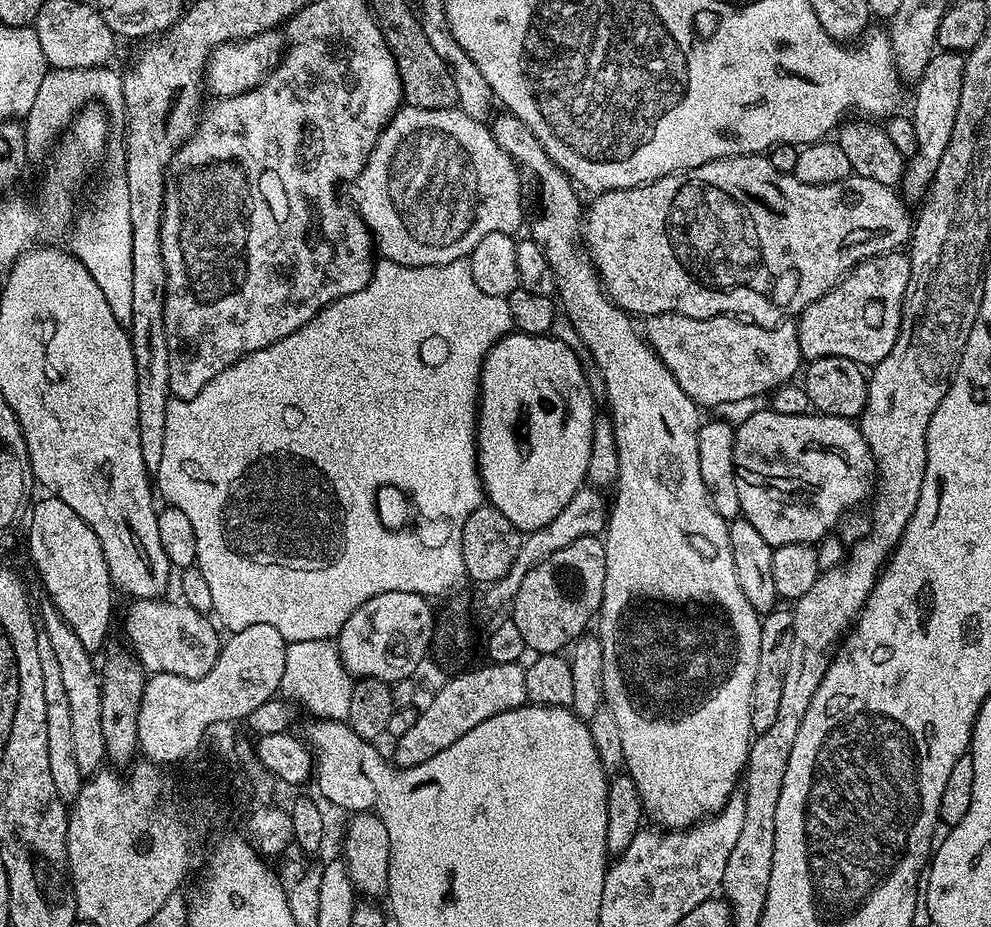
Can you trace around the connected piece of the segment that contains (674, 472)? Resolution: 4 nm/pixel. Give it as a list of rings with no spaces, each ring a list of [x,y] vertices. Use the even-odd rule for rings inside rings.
[[[503,114],[496,121],[491,121],[492,136],[510,154],[521,169],[532,168],[536,180],[540,183],[540,213],[532,220],[531,239],[543,250],[552,267],[552,277],[556,279],[558,289],[558,304],[566,315],[567,323],[578,334],[581,345],[592,351],[592,360],[604,379],[604,396],[608,399],[607,411],[612,418],[614,442],[618,446],[618,478],[614,483],[616,501],[613,499],[608,513],[608,526],[602,533],[604,541],[604,557],[606,558],[606,586],[602,594],[602,602],[598,613],[600,629],[598,635],[602,642],[602,690],[604,703],[614,714],[618,731],[622,737],[622,754],[624,755],[624,768],[626,774],[636,783],[640,801],[644,807],[645,817],[653,820],[653,825],[664,830],[679,830],[690,828],[693,824],[709,817],[726,803],[732,793],[737,791],[742,780],[742,773],[748,763],[748,747],[752,744],[754,733],[750,722],[750,698],[754,690],[754,674],[758,674],[758,646],[762,646],[760,633],[761,613],[746,602],[746,594],[742,594],[742,586],[738,586],[738,574],[734,574],[734,554],[730,554],[729,521],[724,520],[714,510],[706,488],[702,486],[702,474],[698,470],[698,433],[702,423],[701,409],[688,397],[686,390],[678,386],[674,374],[666,370],[666,366],[658,358],[658,354],[648,344],[647,339],[635,328],[633,317],[619,308],[609,298],[602,287],[602,281],[596,271],[596,265],[585,255],[586,249],[582,243],[582,217],[586,211],[585,205],[580,205],[581,193],[571,179],[565,177],[564,171],[553,164],[546,150],[534,138],[534,134],[527,126],[511,114]]]

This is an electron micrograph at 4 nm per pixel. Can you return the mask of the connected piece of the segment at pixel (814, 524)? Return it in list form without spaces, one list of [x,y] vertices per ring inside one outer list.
[[[763,410],[755,413],[741,424],[735,425],[734,428],[736,434],[734,466],[736,467],[736,479],[742,485],[742,516],[743,519],[750,522],[750,526],[754,526],[754,530],[758,530],[758,534],[762,534],[762,538],[766,538],[766,542],[772,545],[773,548],[781,548],[783,544],[815,545],[837,527],[845,511],[860,506],[863,500],[865,503],[874,491],[876,463],[866,438],[860,433],[859,423],[853,422],[846,417],[825,416],[821,414],[811,415],[803,416],[800,412],[770,412],[770,410]]]

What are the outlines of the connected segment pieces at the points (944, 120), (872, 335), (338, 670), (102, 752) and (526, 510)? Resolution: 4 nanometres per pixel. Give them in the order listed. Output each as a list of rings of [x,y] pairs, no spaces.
[[[940,50],[932,55],[930,62],[926,62],[922,78],[914,85],[916,101],[912,104],[910,115],[914,122],[916,152],[906,160],[902,181],[902,196],[905,201],[920,202],[928,195],[928,188],[938,170],[938,162],[942,162],[942,154],[946,154],[946,146],[950,142],[950,130],[954,130],[954,118],[958,118],[963,77],[964,56],[959,52]]]
[[[900,250],[884,252],[857,264],[835,288],[800,313],[796,330],[801,357],[809,362],[837,356],[868,363],[868,366],[886,358],[898,338],[911,273],[911,259]]]
[[[314,639],[310,642],[287,643],[279,691],[300,702],[312,700],[312,712],[315,719],[340,723],[347,721],[353,683],[337,647],[331,641]]]
[[[41,599],[39,608],[38,604],[38,620],[42,625],[42,634],[50,642],[50,646],[56,655],[58,666],[60,668],[62,683],[66,689],[66,699],[70,701],[70,719],[72,726],[72,744],[74,746],[74,758],[78,761],[78,770],[80,773],[89,778],[95,772],[101,771],[106,764],[106,740],[102,738],[102,690],[100,689],[100,672],[98,664],[94,661],[93,653],[86,650],[86,646],[82,646],[82,642],[78,639],[78,634],[74,634],[74,630],[70,630],[70,626],[62,618],[62,614],[58,614],[58,610],[52,604],[51,600]]]
[[[515,330],[497,340],[484,355],[476,414],[476,466],[480,469],[487,503],[506,514],[522,534],[554,522],[566,502],[586,484],[592,427],[598,408],[576,355],[577,349],[566,346],[555,335],[531,336]]]

